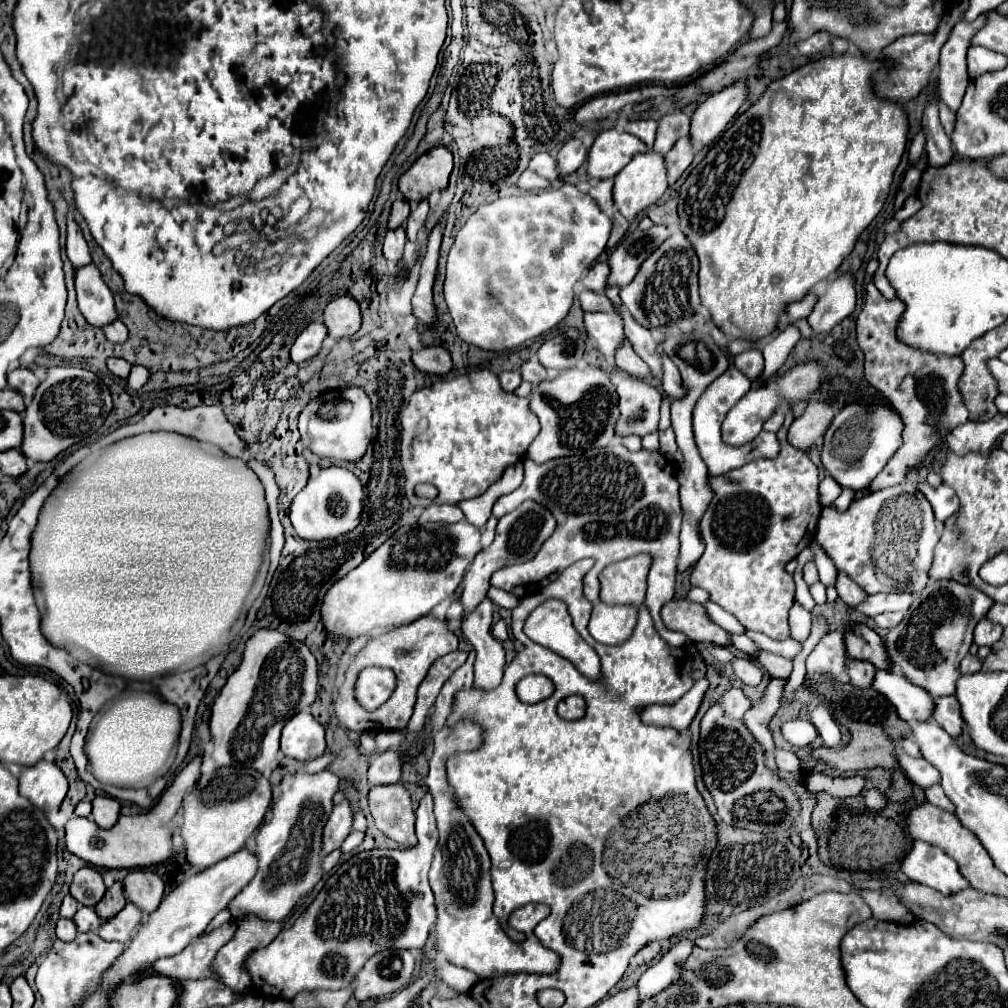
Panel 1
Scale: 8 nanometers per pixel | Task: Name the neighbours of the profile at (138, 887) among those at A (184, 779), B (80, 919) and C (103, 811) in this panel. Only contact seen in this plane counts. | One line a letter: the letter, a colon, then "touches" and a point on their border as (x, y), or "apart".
A: touches (140, 867)
B: apart
C: apart

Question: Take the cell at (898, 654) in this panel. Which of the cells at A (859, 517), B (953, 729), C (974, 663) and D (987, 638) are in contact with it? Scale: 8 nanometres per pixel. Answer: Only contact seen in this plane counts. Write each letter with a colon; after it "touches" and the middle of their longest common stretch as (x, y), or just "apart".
A: touches (923, 588)
B: touches (944, 696)
C: touches (960, 663)
D: touches (975, 626)

